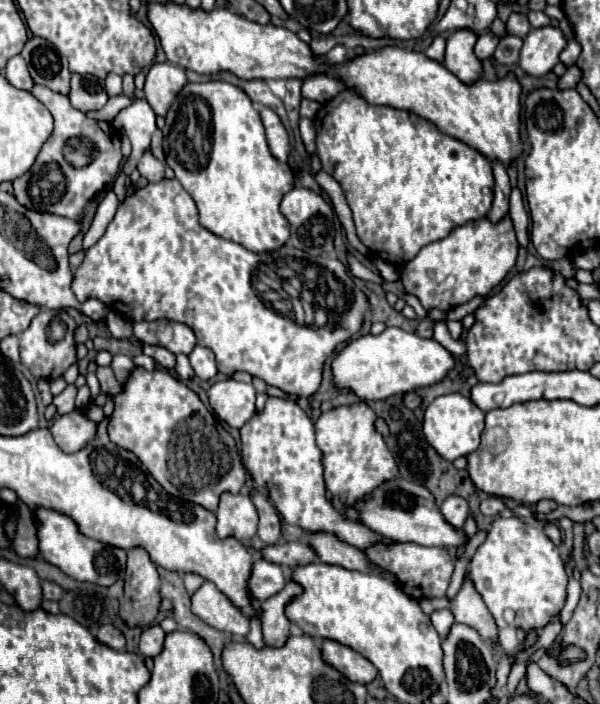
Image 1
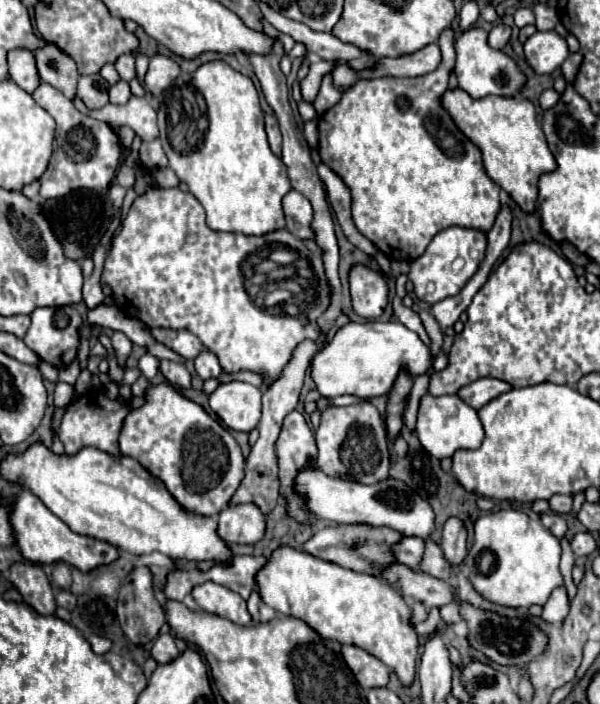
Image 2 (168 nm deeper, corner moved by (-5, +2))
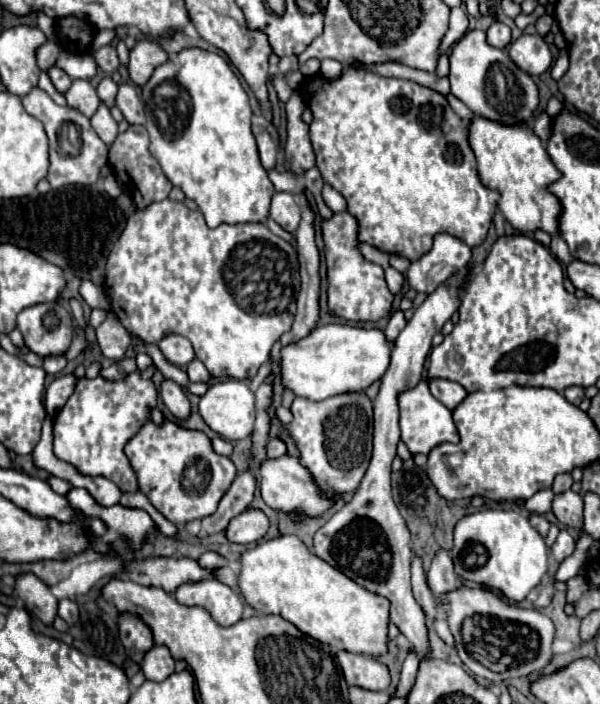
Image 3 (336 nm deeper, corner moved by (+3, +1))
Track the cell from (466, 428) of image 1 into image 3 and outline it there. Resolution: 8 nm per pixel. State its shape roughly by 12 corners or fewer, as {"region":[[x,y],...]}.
{"region":[[427,381],[399,393],[401,441],[415,453],[457,443]]}

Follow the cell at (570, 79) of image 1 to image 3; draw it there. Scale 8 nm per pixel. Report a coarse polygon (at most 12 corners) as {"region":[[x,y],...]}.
{"region":[[541,113],[533,125],[535,133],[543,143],[551,135],[551,119]]}

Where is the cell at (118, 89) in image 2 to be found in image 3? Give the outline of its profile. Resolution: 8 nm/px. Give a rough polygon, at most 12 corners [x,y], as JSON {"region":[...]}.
{"region":[[111,77],[99,83],[97,95],[107,107],[115,103],[117,83]]}

